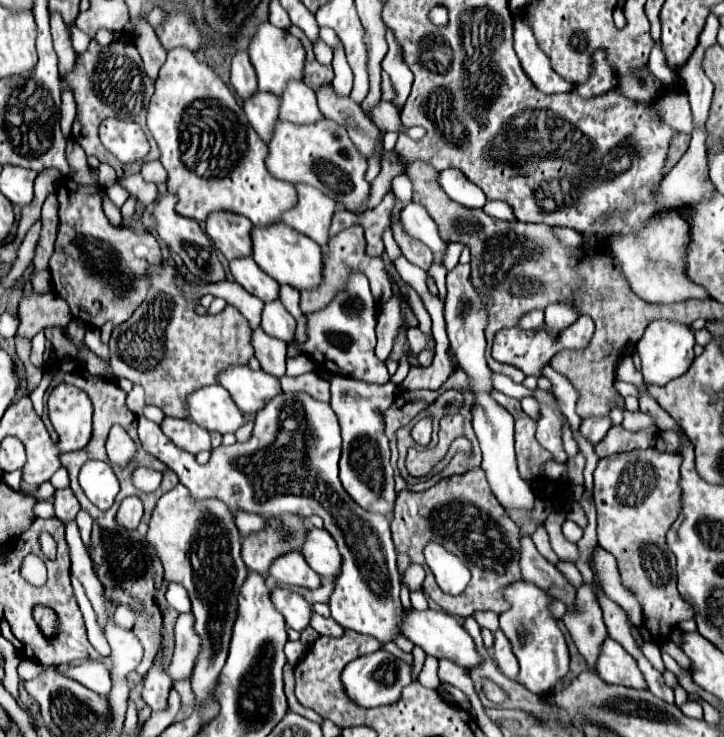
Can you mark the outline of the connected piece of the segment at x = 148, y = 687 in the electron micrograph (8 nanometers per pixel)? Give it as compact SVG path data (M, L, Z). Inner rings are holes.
M162 640L158 646L158 662L146 674L142 686L142 698L152 708L152 712L162 712L166 708L168 692L172 690L172 680L168 680L168 662L164 654L166 654L166 644Z

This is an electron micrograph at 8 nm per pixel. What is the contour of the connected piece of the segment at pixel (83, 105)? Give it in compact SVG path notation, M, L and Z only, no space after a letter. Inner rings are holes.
M90 40L88 50L78 54L72 72L68 72L68 76L64 76L64 82L68 84L68 88L72 88L76 104L78 104L78 118L76 118L74 128L72 128L72 140L76 140L84 148L86 154L92 154L100 162L108 162L110 166L114 166L118 172L118 178L136 174L140 170L140 164L120 164L116 160L116 156L106 152L106 148L102 146L102 142L98 138L100 122L108 116L118 116L118 118L132 118L134 122L138 122L142 126L150 143L147 161L159 160L158 146L146 123L146 106L148 106L148 100L154 92L154 82L144 74L142 60L140 60L140 54L138 54L134 44L122 46L118 42L112 42L110 46L102 48L96 40Z

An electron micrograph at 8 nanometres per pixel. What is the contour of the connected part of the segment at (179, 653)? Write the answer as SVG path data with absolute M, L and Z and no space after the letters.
M180 614L176 620L174 640L176 640L176 650L174 650L172 664L170 664L170 676L176 682L180 678L190 678L190 672L194 668L194 662L200 650L200 646L194 644L194 632L190 632L192 646L186 646L186 614Z

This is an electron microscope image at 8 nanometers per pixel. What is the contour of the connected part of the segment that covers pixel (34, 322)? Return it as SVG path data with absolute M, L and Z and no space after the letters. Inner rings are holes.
M30 292L30 294L22 294L18 312L22 316L22 326L18 328L16 336L18 338L28 338L40 330L47 327L60 326L66 328L73 316L68 310L68 306L64 304L64 300L60 300L56 294L38 294L38 292ZM40 324L44 324L40 328Z

